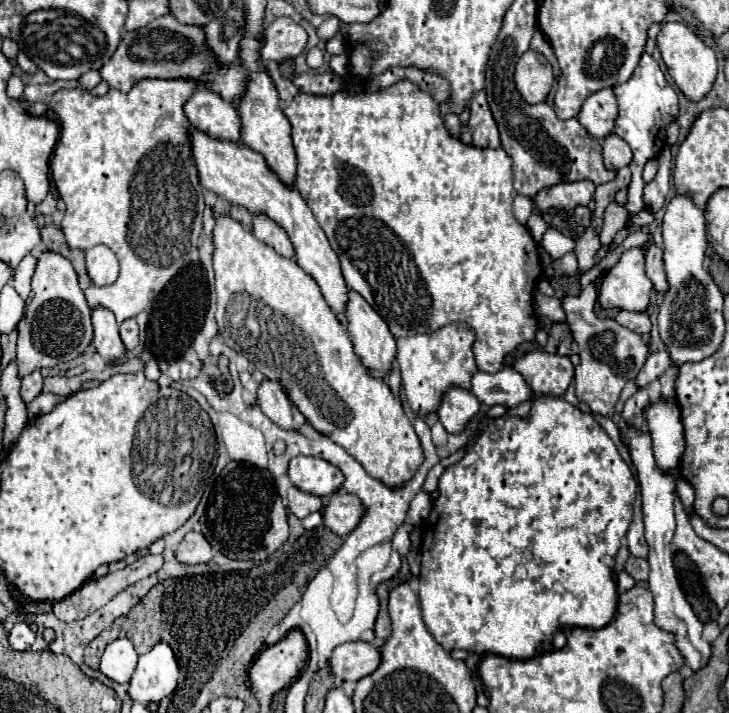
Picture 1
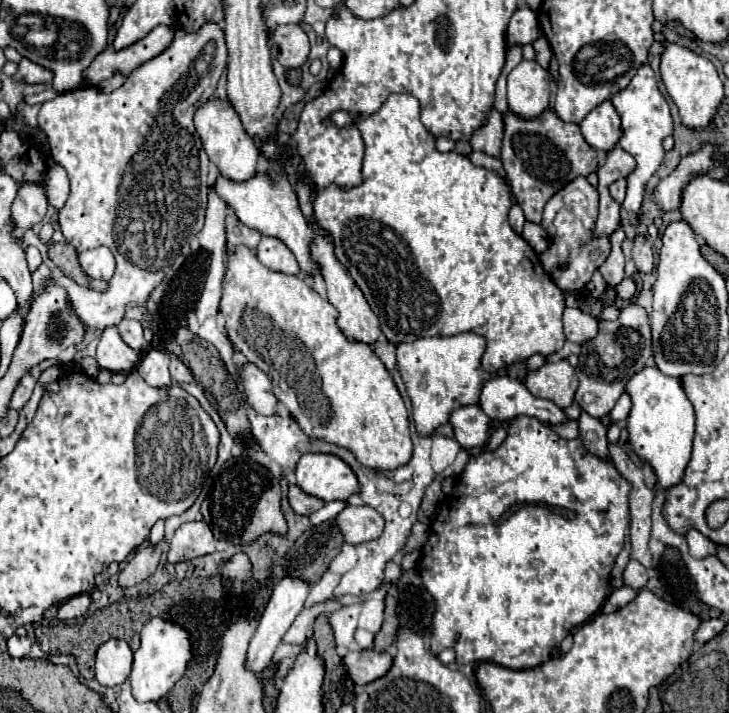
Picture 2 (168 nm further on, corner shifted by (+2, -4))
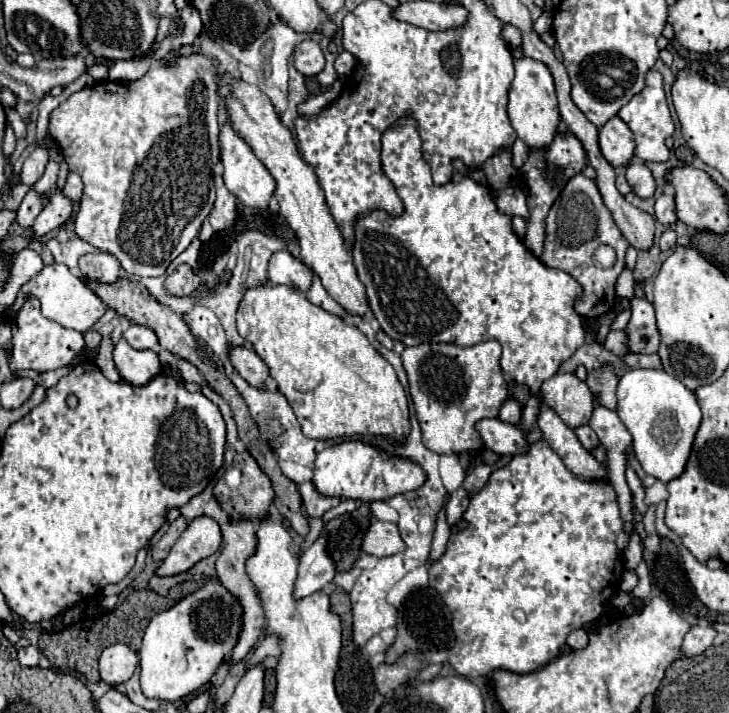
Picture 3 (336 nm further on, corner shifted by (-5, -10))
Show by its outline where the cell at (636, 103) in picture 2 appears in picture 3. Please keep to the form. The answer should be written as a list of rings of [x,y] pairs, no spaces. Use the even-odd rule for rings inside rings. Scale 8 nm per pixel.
[[[649,70],[645,74],[645,88],[635,94],[629,104],[625,104],[619,110],[619,118],[631,128],[631,132],[635,134],[635,156],[641,160],[651,160],[651,162],[665,162],[669,158],[669,148],[665,146],[665,138],[673,134],[675,126],[667,108],[667,100],[665,100],[665,92],[663,92],[663,78],[657,70]]]

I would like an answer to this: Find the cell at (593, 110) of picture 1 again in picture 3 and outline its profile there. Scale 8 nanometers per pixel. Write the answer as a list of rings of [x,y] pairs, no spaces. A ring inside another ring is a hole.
[[[611,118],[599,130],[599,146],[603,156],[609,160],[613,168],[627,166],[635,156],[635,140],[629,126],[619,118]]]

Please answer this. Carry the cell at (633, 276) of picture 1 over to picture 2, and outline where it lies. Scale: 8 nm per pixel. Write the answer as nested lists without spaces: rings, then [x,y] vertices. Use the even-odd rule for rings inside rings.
[[[624,278],[614,290],[616,290],[616,296],[620,300],[624,300],[624,302],[630,302],[630,300],[634,300],[638,296],[638,286],[636,286],[636,282],[632,278]]]

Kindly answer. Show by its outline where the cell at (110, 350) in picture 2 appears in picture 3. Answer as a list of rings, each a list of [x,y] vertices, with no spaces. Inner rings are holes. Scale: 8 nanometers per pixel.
[[[121,338],[113,350],[113,360],[117,364],[119,374],[133,386],[147,384],[153,376],[161,374],[163,364],[153,350],[135,350]]]

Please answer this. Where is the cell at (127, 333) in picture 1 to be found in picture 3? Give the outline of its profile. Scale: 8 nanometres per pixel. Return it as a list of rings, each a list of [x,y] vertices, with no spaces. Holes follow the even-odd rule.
[[[133,324],[125,330],[125,340],[129,342],[129,346],[133,346],[135,350],[149,350],[157,344],[157,336],[151,328],[147,326],[139,326],[139,324]]]

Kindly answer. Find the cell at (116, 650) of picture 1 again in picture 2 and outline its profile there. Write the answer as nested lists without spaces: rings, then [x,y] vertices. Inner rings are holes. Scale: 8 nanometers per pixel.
[[[108,640],[96,654],[96,680],[102,686],[118,686],[130,676],[132,650],[126,640]]]

